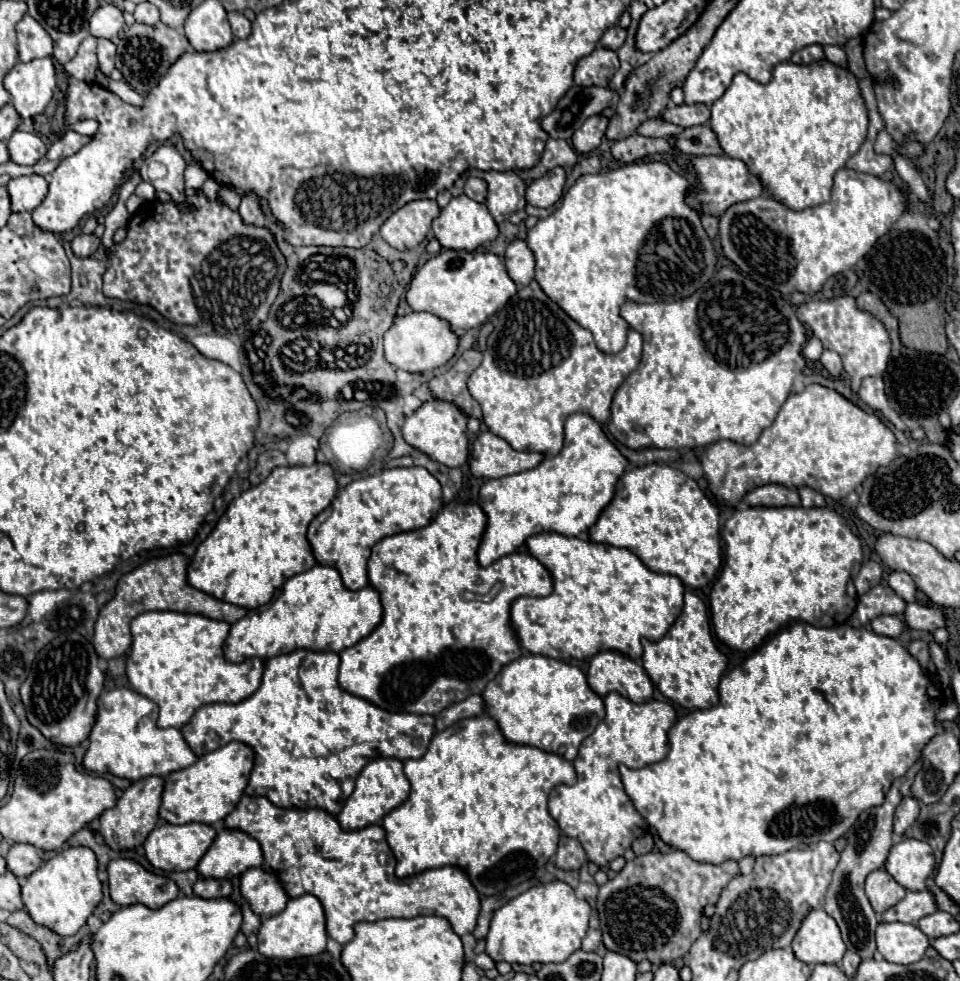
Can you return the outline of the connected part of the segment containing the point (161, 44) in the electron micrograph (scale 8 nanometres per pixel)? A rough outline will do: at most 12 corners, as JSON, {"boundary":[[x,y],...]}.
{"boundary":[[162,22],[122,32],[116,68],[140,96],[192,46]]}

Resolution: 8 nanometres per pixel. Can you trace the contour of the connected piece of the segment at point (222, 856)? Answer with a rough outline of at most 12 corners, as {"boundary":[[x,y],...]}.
{"boundary":[[222,830],[196,866],[234,878],[264,864],[260,844]]}

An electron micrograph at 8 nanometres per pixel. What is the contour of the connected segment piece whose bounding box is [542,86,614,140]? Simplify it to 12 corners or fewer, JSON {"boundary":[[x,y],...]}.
{"boundary":[[572,86],[542,118],[550,138],[570,140],[610,106],[610,88]]}

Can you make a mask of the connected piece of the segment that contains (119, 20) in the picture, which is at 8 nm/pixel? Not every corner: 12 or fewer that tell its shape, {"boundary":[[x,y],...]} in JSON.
{"boundary":[[102,4],[90,22],[96,38],[114,38],[124,28],[124,14]]}

